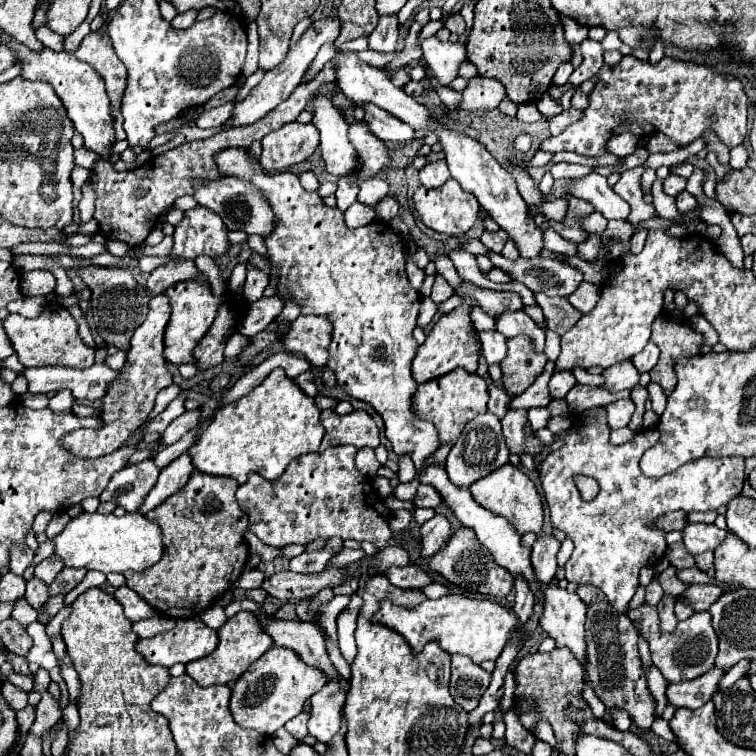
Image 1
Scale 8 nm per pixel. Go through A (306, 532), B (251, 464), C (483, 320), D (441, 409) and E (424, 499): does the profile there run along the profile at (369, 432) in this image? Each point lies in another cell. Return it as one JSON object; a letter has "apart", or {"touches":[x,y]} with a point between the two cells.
{"A":{"touches":[338,445]},"B":{"touches":[322,428]},"C":"apart","D":"apart","E":"apart"}

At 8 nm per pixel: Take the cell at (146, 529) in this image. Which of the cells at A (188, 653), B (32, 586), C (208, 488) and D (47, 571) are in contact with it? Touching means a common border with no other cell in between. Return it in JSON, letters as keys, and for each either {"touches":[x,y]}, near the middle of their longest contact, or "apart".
{"A":"apart","B":"apart","C":{"touches":[163,547]},"D":{"touches":[61,559]}}

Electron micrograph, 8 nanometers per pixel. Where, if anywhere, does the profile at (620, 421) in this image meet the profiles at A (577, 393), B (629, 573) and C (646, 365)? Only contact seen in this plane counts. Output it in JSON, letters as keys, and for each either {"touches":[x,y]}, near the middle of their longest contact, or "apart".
{"A":{"touches":[618,399]},"B":{"touches":[606,418]},"C":"apart"}

